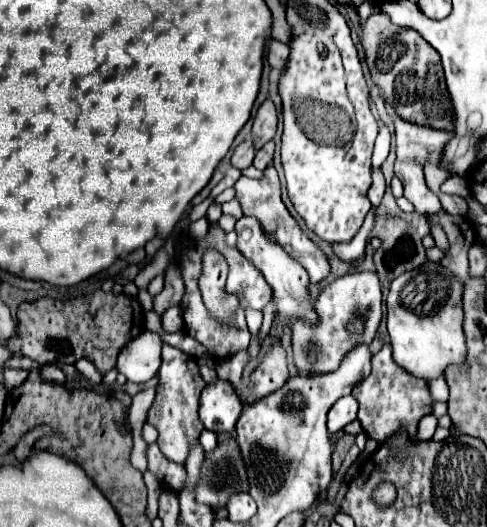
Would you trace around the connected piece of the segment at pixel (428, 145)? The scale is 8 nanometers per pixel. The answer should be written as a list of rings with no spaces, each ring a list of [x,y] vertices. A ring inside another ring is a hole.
[[[392,115],[396,125],[396,153],[398,161],[418,161],[440,165],[444,147],[452,139],[448,131],[436,131],[430,127],[414,127],[412,123],[404,123],[398,115]]]

